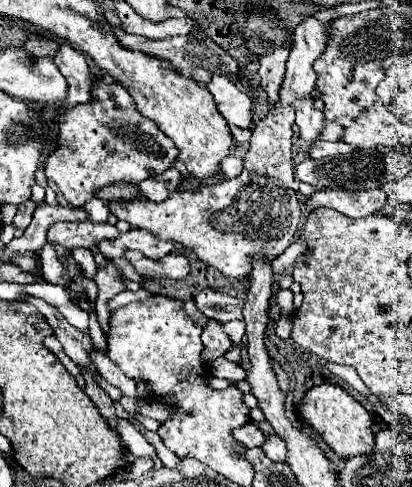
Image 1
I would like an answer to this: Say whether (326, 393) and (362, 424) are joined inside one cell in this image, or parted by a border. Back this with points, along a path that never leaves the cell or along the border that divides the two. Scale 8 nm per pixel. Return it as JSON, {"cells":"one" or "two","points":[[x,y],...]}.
{"cells":"one","points":[[333,404],[355,423]]}

